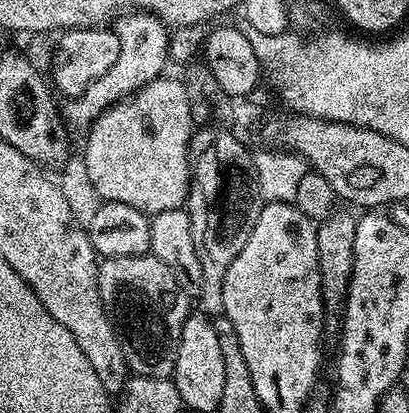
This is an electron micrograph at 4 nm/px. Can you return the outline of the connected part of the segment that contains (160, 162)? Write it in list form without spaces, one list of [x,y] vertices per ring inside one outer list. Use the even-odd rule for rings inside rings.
[[[157,77],[122,102],[114,102],[91,123],[86,131],[87,143],[83,146],[83,170],[92,188],[100,194],[98,197],[105,202],[129,204],[129,208],[137,208],[148,216],[180,209],[187,201],[187,189],[191,186],[193,123],[189,96],[185,96],[185,88],[178,77],[167,77]]]

